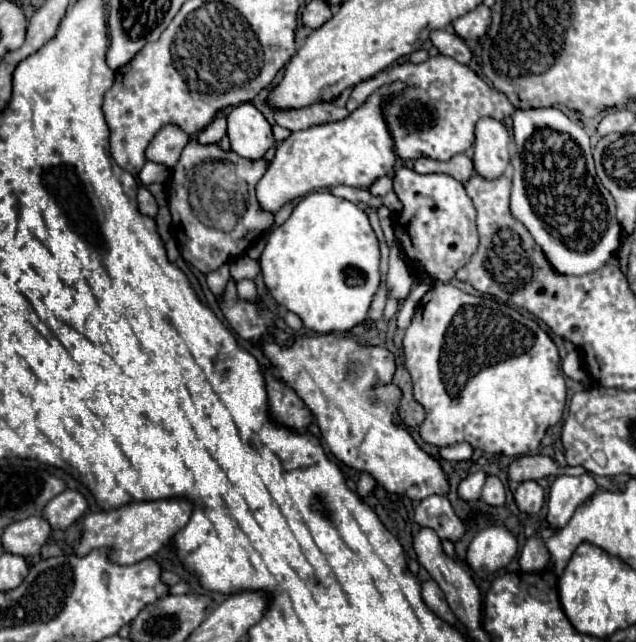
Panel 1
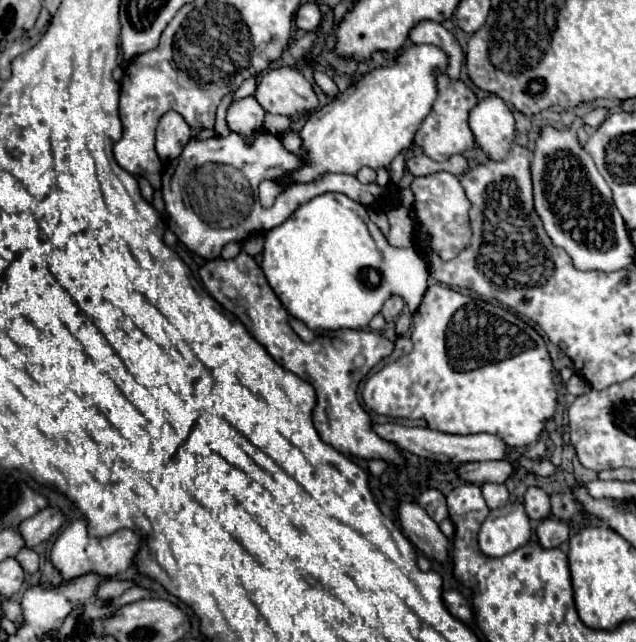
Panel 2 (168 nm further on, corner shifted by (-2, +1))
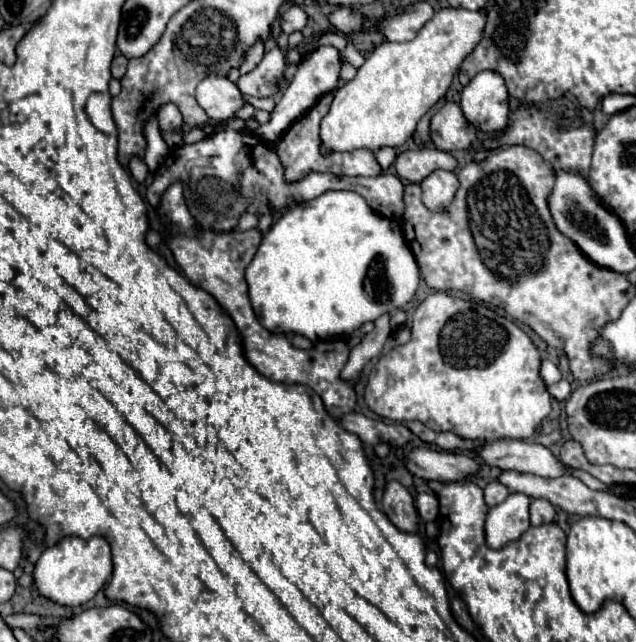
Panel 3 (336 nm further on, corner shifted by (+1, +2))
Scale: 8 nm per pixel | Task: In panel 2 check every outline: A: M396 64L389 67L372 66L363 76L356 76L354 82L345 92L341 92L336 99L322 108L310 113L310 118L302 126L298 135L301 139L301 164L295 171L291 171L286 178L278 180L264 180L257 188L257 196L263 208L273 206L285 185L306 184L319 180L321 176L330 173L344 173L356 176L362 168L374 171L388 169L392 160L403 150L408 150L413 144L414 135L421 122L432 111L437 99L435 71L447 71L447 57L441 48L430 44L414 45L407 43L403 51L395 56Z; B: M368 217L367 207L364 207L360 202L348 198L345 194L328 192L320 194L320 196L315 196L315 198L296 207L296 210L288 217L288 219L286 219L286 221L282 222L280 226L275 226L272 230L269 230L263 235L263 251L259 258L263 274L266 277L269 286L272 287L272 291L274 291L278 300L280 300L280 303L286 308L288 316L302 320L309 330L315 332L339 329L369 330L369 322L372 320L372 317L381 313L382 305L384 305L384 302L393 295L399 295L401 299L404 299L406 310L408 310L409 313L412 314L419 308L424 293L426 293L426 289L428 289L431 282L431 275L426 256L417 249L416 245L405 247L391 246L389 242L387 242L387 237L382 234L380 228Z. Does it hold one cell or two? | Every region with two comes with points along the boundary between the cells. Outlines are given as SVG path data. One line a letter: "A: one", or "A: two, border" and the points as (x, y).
A: one
B: one

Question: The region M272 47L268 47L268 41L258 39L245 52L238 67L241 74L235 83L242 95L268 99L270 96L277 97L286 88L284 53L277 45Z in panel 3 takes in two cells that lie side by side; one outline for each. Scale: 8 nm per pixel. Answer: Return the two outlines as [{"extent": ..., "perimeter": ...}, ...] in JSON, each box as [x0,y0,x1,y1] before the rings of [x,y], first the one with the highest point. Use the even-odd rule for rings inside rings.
[{"extent":[238,39,268,75],"perimeter":[[[258,39],[258,41],[255,42],[253,46],[249,47],[249,50],[245,52],[243,62],[238,67],[238,70],[241,72],[240,75],[249,73],[249,71],[259,64],[266,53],[267,47],[268,41],[261,39]]]},{"extent":[235,44,286,99],"perimeter":[[[273,44],[272,47],[267,47],[263,59],[255,68],[237,79],[235,85],[242,95],[268,99],[270,96],[277,97],[286,88],[284,53],[277,45]]]}]

